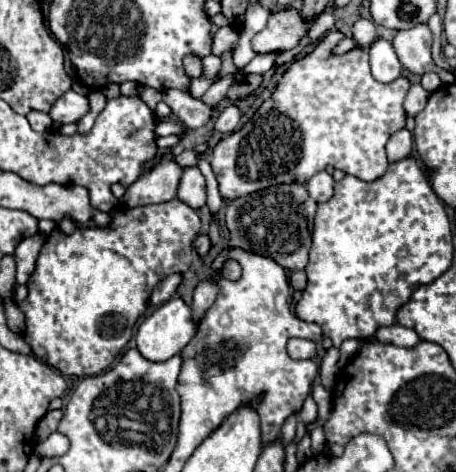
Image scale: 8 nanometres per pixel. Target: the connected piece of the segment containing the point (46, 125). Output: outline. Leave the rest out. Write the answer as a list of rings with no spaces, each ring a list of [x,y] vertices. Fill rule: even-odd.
[[[32,110],[26,118],[28,118],[30,126],[32,126],[36,132],[46,132],[46,130],[50,130],[50,128],[54,126],[52,118],[50,118],[46,112],[36,112],[36,110]]]

